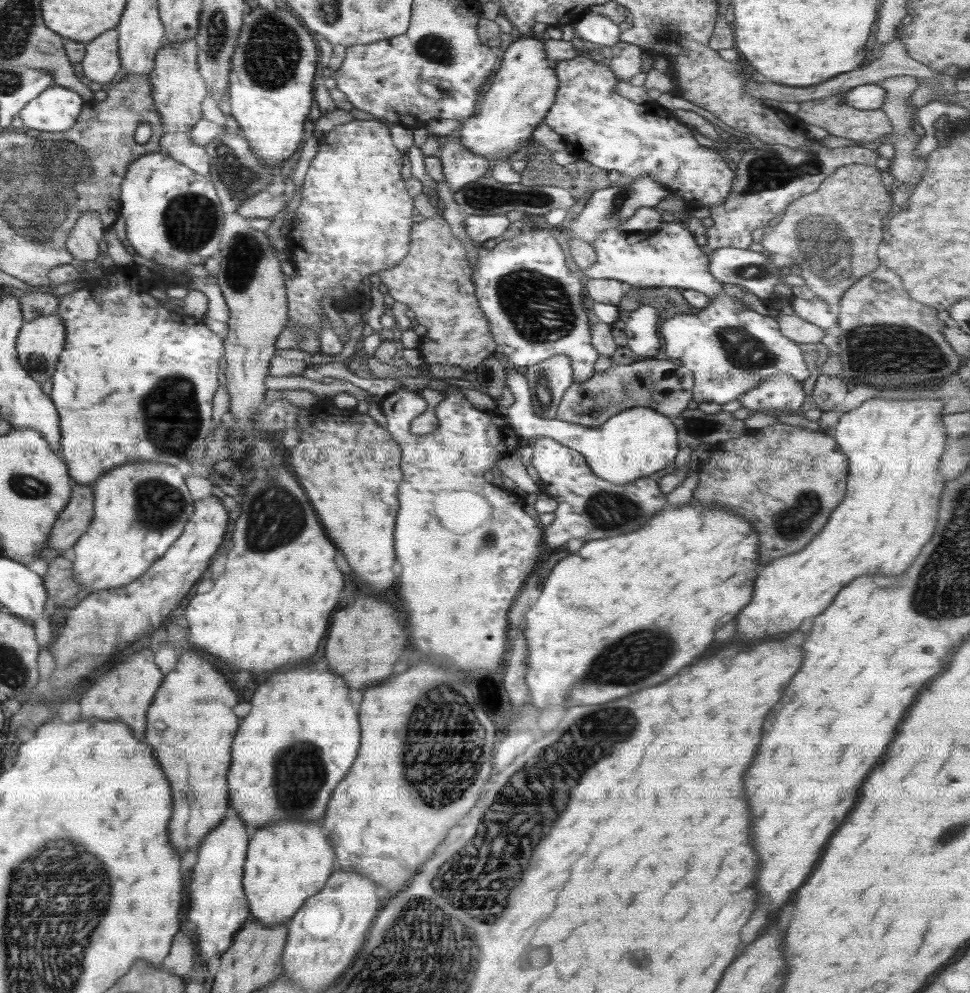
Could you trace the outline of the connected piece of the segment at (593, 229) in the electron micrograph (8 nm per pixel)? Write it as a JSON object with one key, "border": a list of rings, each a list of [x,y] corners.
{"border":[[[646,173],[640,175],[640,177],[633,178],[631,182],[623,186],[610,185],[604,189],[596,190],[579,216],[574,220],[569,218],[562,229],[568,229],[567,231],[564,230],[568,233],[568,239],[574,237],[592,244],[598,234],[608,230],[617,230],[617,227],[628,220],[638,208],[642,206],[655,207],[669,195],[671,195],[671,191],[666,185],[656,181],[656,179],[652,179],[650,174]]]}

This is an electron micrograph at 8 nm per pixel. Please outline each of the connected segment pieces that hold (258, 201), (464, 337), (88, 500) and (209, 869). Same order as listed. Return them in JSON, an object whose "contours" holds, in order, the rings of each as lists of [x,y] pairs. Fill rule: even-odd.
{"contours":[[[[262,191],[244,200],[244,203],[240,204],[239,209],[235,213],[240,214],[245,219],[273,218],[275,214],[286,209],[289,201],[290,192],[275,196],[267,191]]],[[[440,215],[436,218],[426,219],[412,225],[410,234],[410,250],[408,255],[394,268],[378,272],[380,280],[388,287],[388,293],[394,300],[402,302],[414,312],[414,323],[424,326],[428,332],[419,339],[417,349],[420,351],[423,362],[436,367],[441,363],[456,364],[464,372],[473,372],[475,368],[495,354],[496,343],[492,339],[491,326],[488,317],[478,305],[475,295],[475,283],[465,260],[464,246],[460,240],[452,237],[448,223]]],[[[76,484],[70,504],[59,514],[52,527],[48,548],[63,553],[74,547],[76,541],[87,532],[94,516],[95,492],[90,485]]],[[[228,810],[218,828],[210,830],[197,850],[189,885],[190,908],[186,913],[186,928],[196,934],[200,966],[218,954],[223,954],[234,942],[234,934],[249,918],[250,908],[244,894],[242,877],[251,831],[234,810]]]]}

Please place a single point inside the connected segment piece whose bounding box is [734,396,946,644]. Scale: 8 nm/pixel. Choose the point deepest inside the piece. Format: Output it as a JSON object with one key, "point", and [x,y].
{"point":[893,447]}

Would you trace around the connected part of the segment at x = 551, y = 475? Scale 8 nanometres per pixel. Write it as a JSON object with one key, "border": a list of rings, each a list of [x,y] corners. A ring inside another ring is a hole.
{"border":[[[552,438],[536,439],[531,464],[540,475],[538,484],[541,486],[541,492],[558,502],[554,511],[556,517],[543,529],[546,544],[550,548],[565,546],[564,544],[572,539],[588,542],[638,530],[652,515],[656,515],[668,505],[666,495],[650,477],[638,478],[626,484],[602,480],[591,472],[582,453]]]}

